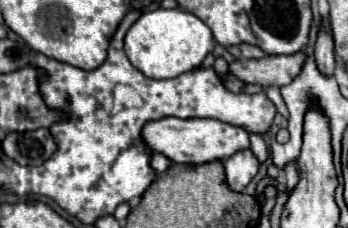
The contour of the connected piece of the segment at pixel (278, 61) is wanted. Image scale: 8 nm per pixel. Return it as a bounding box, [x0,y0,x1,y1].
[230,52,304,88]

